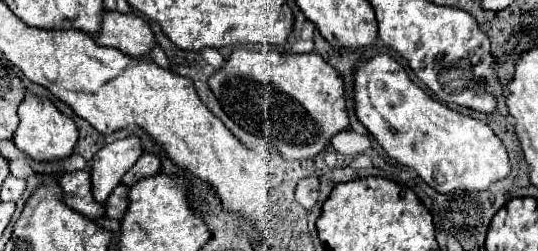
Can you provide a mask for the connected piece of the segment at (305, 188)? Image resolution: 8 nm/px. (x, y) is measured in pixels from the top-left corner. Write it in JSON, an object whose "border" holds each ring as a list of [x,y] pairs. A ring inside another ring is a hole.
{"border":[[[305,177],[305,181],[301,181],[297,185],[295,199],[299,205],[303,205],[307,211],[311,211],[319,199],[319,179],[317,177]]]}

